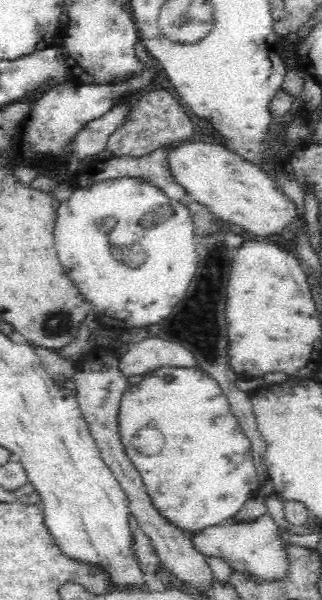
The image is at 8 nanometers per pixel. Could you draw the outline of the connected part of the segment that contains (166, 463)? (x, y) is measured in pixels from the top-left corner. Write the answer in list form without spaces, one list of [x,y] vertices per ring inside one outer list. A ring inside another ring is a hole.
[[[161,366],[143,376],[139,383],[126,388],[119,408],[119,434],[128,459],[142,475],[146,490],[158,512],[186,533],[226,523],[244,508],[248,498],[258,494],[258,478],[250,439],[242,434],[219,382],[198,367]],[[136,432],[147,446],[154,447],[156,444],[156,450],[136,450],[132,446]]]

